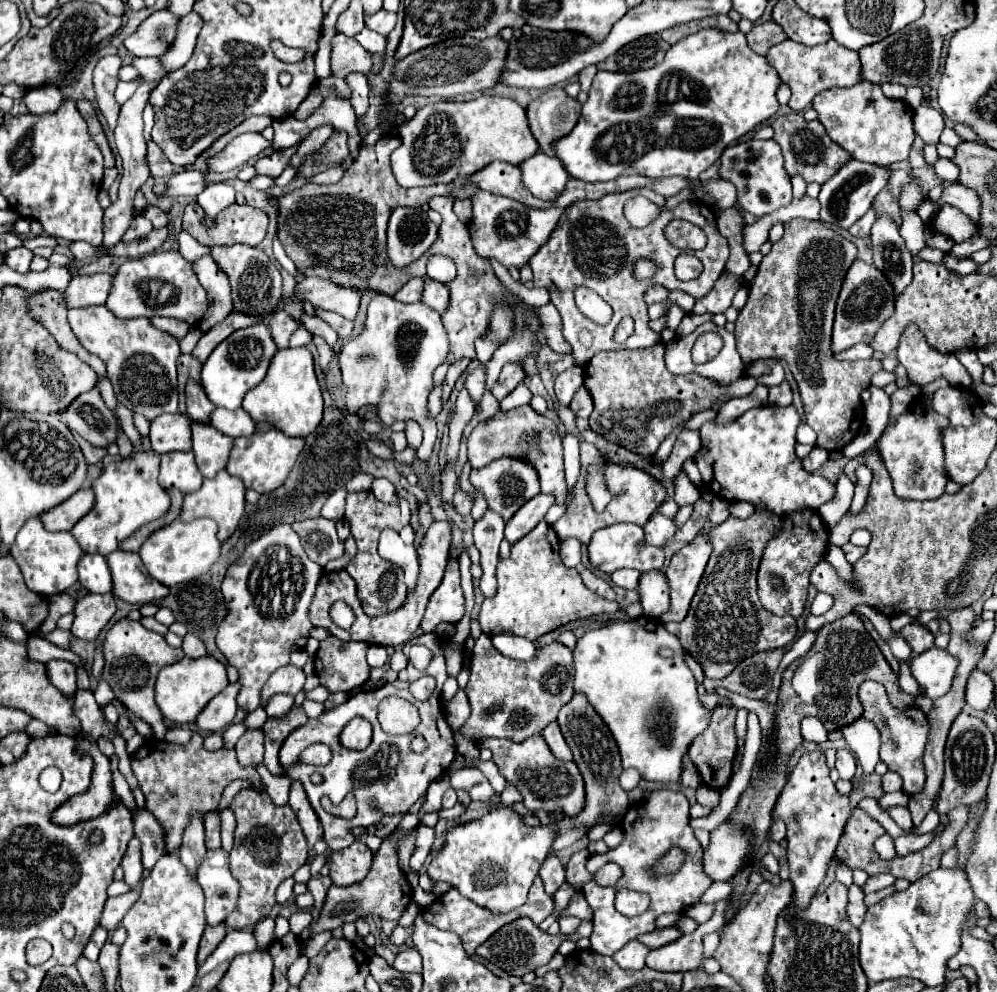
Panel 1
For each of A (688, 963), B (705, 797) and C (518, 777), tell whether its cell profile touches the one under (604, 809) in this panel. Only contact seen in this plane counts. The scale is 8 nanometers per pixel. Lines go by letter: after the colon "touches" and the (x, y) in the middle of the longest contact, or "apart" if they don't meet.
A: apart
B: apart
C: touches (583, 788)

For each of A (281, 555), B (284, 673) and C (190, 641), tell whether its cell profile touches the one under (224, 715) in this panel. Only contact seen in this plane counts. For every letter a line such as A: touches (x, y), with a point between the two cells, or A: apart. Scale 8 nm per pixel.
A: touches (238, 693)
B: apart
C: apart

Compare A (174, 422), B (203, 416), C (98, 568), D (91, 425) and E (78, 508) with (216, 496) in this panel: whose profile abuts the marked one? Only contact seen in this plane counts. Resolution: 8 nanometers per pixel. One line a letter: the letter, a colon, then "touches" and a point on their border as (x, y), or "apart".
A: apart
B: apart
C: apart
D: apart
E: apart

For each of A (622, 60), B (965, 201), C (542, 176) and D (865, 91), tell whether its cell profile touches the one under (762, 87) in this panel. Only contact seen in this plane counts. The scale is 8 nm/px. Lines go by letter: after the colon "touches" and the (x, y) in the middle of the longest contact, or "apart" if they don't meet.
A: touches (640, 68)
B: apart
C: touches (562, 163)
D: apart

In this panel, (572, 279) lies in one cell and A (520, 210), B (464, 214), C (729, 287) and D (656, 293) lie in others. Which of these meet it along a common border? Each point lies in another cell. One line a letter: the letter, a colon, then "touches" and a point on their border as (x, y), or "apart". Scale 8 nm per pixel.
A: touches (549, 237)
B: apart
C: touches (713, 286)
D: touches (649, 287)

